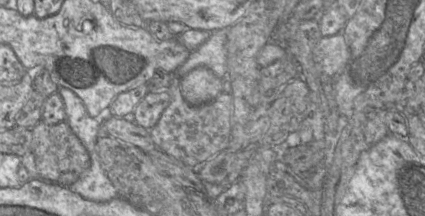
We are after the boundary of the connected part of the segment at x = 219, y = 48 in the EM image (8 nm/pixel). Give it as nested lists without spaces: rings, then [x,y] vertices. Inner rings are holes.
[[[219,29],[210,33],[209,38],[197,49],[190,52],[189,57],[176,70],[175,73],[180,78],[199,66],[209,68],[221,79],[226,76],[228,72],[226,55],[228,29]]]

